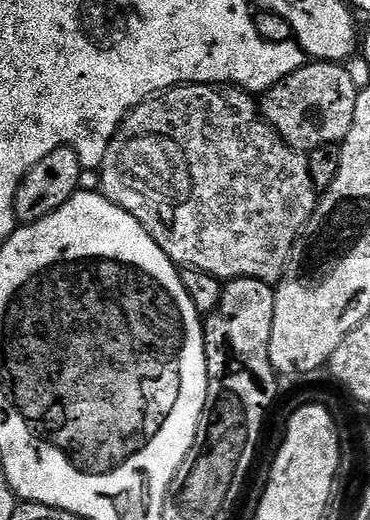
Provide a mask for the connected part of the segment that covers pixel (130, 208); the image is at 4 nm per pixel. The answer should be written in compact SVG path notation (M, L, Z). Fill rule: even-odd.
M180 84L177 88L170 88L167 92L151 96L143 104L136 106L122 121L118 133L112 138L108 146L108 154L104 154L100 173L102 195L107 196L128 214L132 214L132 218L136 218L136 222L140 222L140 226L148 230L156 246L160 246L160 250L168 254L172 263L186 270L215 276L217 280L223 282L250 278L262 280L271 286L277 285L286 269L290 252L302 235L302 227L310 221L312 214L318 209L320 195L319 189L315 188L312 182L307 157L282 141L278 131L262 115L259 101L244 88L220 84Z

